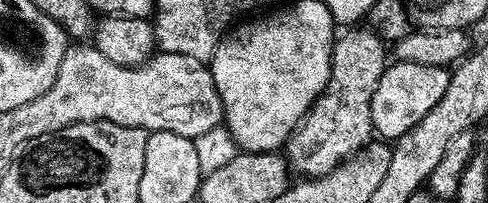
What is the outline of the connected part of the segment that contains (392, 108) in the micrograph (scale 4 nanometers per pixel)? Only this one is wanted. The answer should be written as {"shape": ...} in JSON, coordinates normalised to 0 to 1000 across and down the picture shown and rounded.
{"shape":[[[822,296],[797,310],[775,404],[775,443],[766,443],[766,483],[758,502],[762,650],[795,700],[818,690],[824,660],[832,660],[850,611],[865,601],[865,581],[873,581],[881,542],[889,542],[898,483],[914,463],[920,369],[918,335],[857,325],[848,305]]]}

